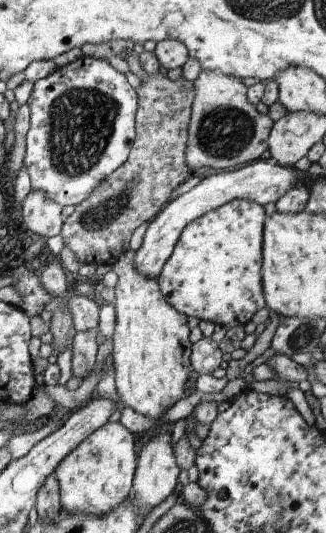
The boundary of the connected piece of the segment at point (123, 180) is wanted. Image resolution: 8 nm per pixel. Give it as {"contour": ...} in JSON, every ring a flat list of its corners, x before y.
{"contour":[[135,60,131,63,131,70,141,79,141,86,137,87,138,108,135,121,135,139,128,153,125,163,108,175,95,187,95,191,85,201,75,206,62,226,61,237,65,245,75,253,81,263,114,264,121,253,129,250,131,235,139,225,151,221,170,201,175,189,189,176,191,169,186,163,188,126,195,97,194,82,181,77,175,81,162,73,147,75,142,66]]}

